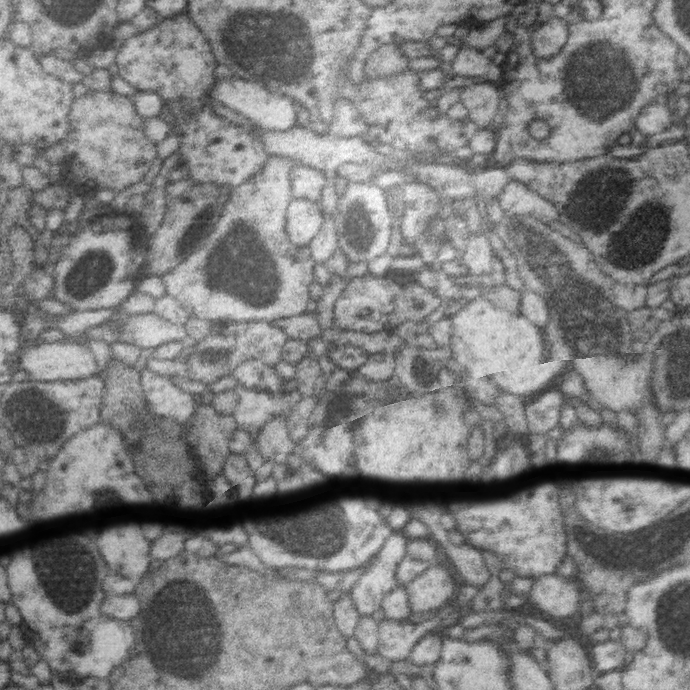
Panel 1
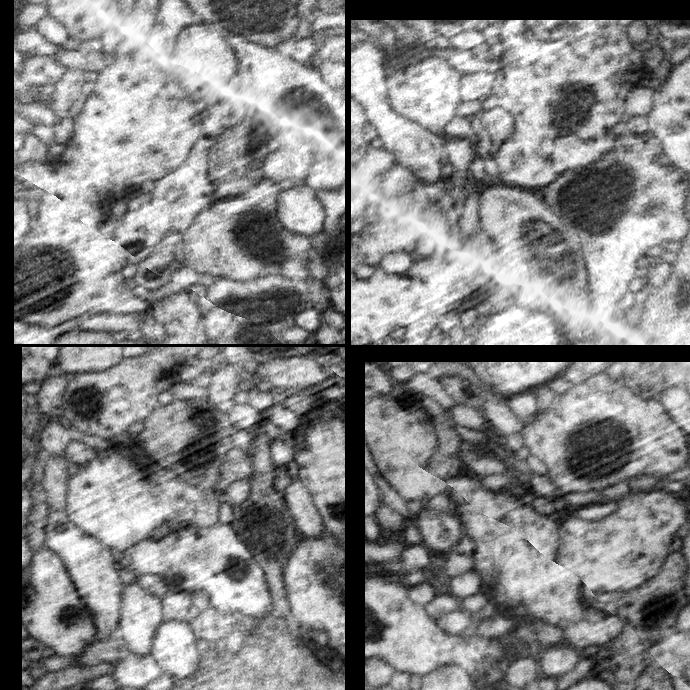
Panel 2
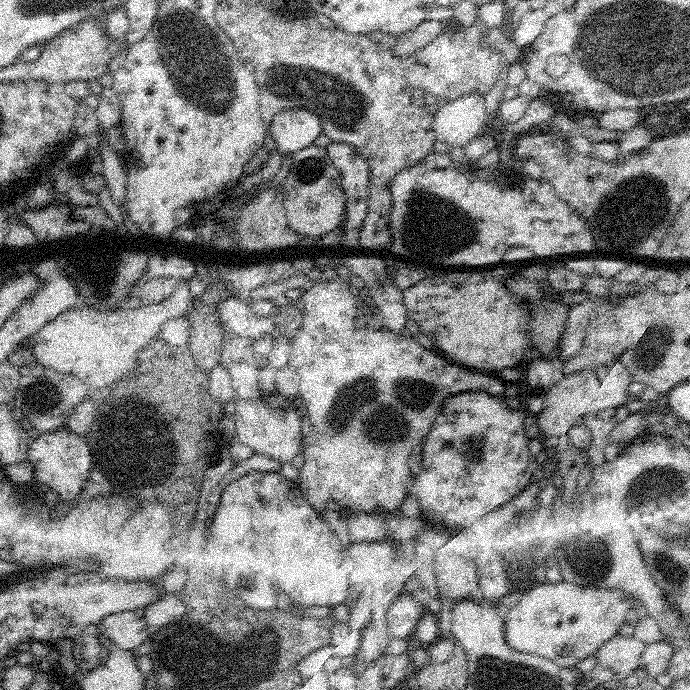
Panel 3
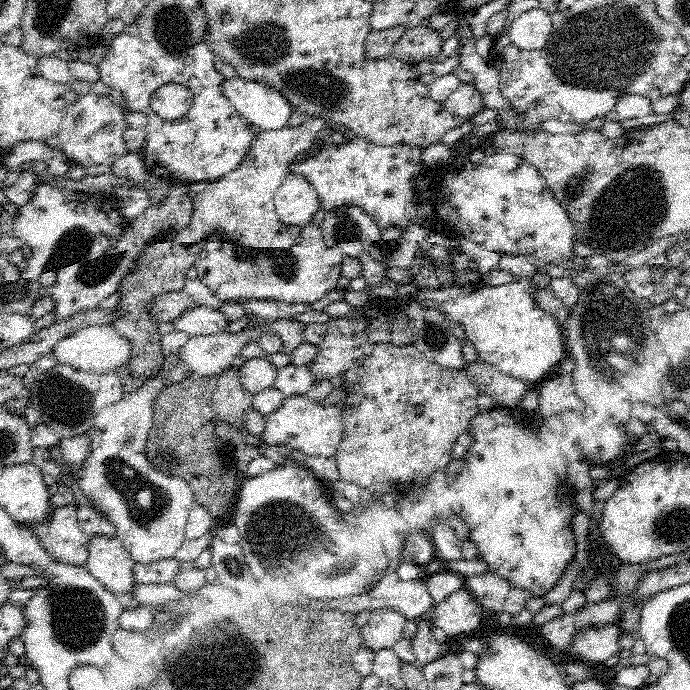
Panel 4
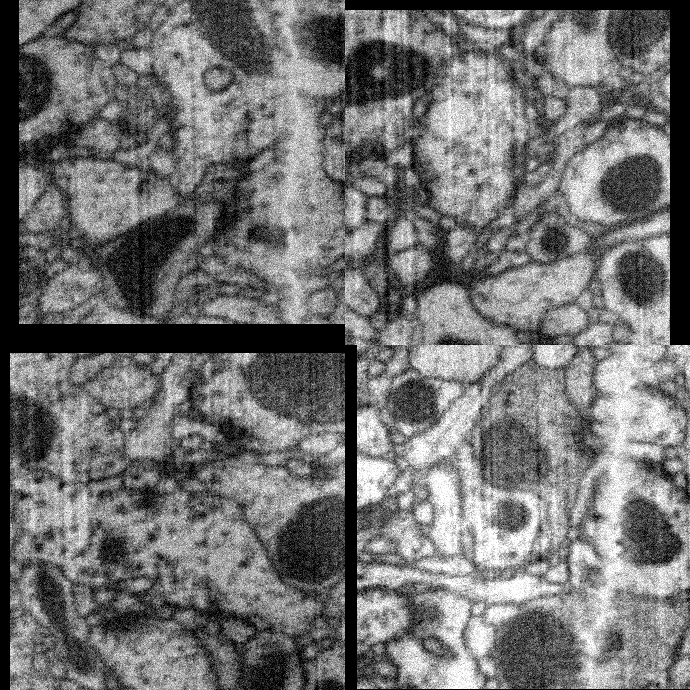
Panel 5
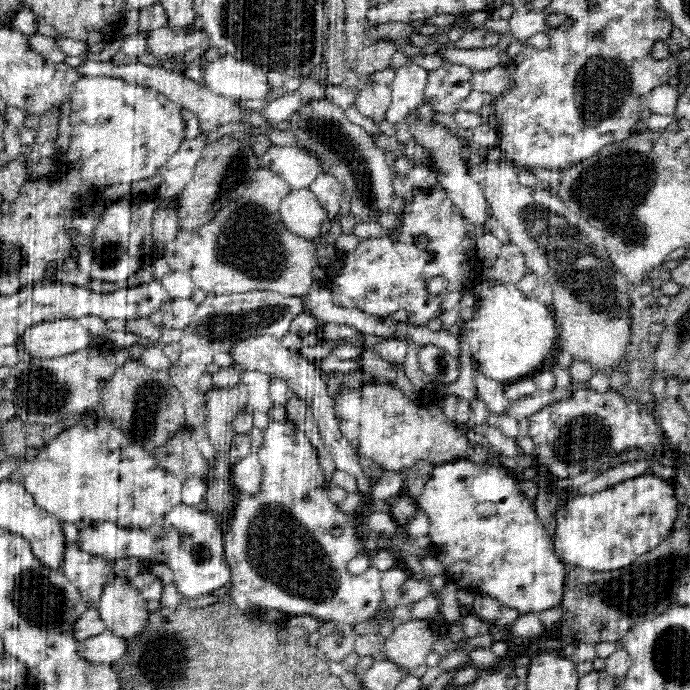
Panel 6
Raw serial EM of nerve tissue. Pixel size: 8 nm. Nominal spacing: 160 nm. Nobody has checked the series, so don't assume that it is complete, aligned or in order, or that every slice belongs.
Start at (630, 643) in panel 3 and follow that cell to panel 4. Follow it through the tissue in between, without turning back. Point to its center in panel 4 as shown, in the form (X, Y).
(596, 644)

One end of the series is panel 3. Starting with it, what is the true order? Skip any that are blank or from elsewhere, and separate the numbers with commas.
3, 5, 4, 1, 6, 2

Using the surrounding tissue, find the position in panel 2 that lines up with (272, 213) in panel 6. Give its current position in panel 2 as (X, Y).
(282, 208)

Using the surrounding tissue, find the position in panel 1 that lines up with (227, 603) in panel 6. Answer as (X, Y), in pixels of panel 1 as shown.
(236, 567)

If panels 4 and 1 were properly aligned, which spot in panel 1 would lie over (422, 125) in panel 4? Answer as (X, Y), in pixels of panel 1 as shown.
(438, 135)

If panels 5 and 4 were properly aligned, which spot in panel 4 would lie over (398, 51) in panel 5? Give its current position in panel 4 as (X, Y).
(427, 399)

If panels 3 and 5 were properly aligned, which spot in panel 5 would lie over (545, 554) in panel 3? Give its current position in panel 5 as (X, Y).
(503, 235)

